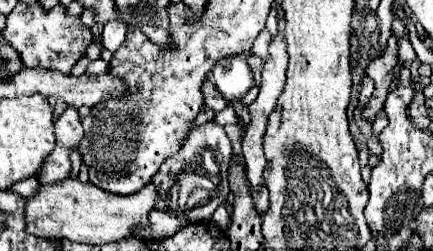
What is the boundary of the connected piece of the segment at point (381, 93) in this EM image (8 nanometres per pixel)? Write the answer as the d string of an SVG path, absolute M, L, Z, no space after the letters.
M392 35L388 39L388 47L386 47L384 55L376 57L366 69L368 77L372 77L374 83L376 83L376 89L374 89L374 95L372 95L370 103L368 103L368 107L364 109L364 119L374 121L376 113L380 109L384 109L384 101L388 97L388 85L390 85L390 81L394 77L396 61L398 61L398 39L396 39L396 35Z

